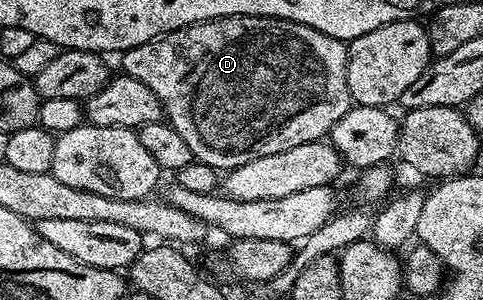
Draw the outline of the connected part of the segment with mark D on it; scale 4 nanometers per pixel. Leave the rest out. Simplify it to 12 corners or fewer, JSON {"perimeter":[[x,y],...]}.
{"perimeter":[[216,17],[124,50],[193,158],[327,138],[348,47]]}

